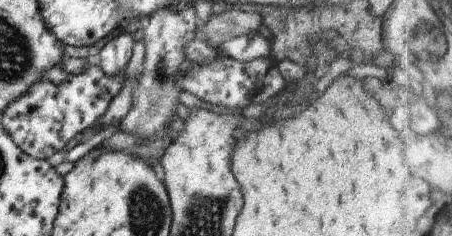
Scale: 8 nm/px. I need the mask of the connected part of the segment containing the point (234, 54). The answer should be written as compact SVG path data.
M260 33L242 35L212 46L218 51L224 51L229 57L240 62L272 55L272 43Z

